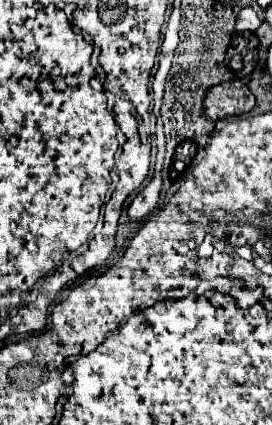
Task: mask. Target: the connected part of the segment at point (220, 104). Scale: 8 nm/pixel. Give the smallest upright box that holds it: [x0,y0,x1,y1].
[204,79,254,121]

